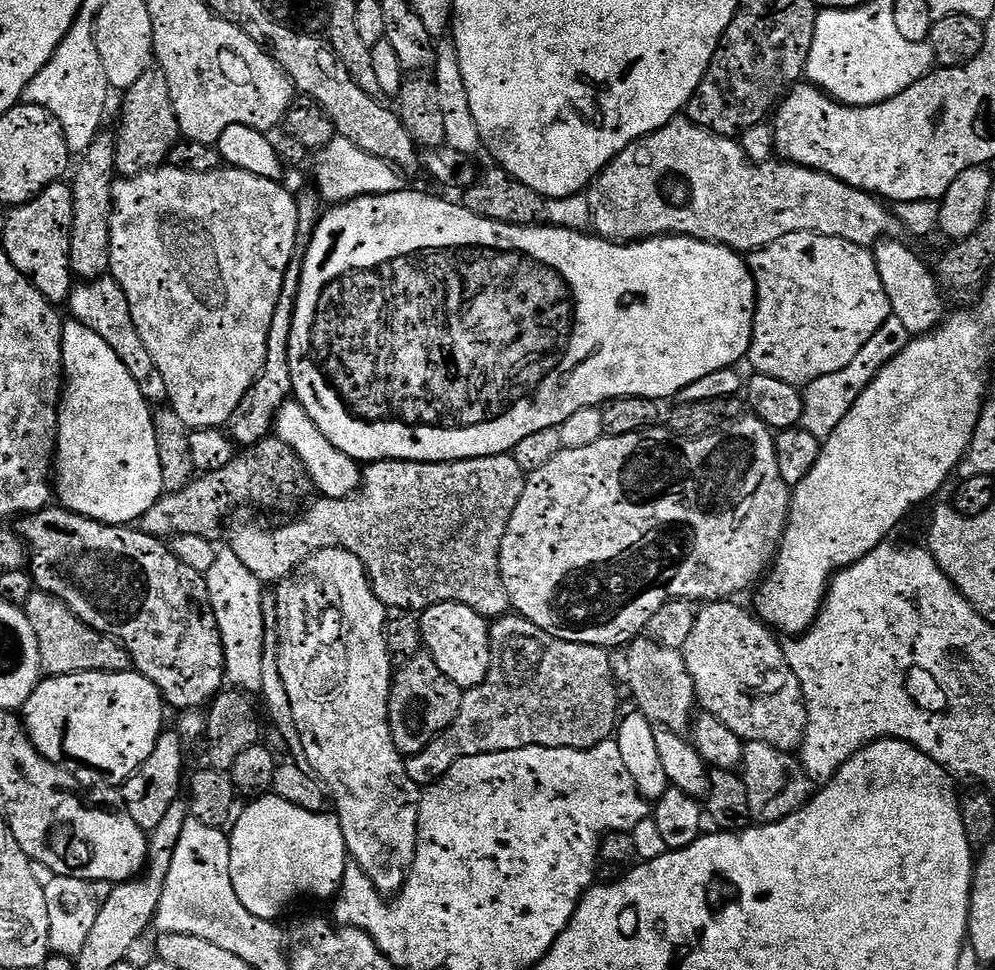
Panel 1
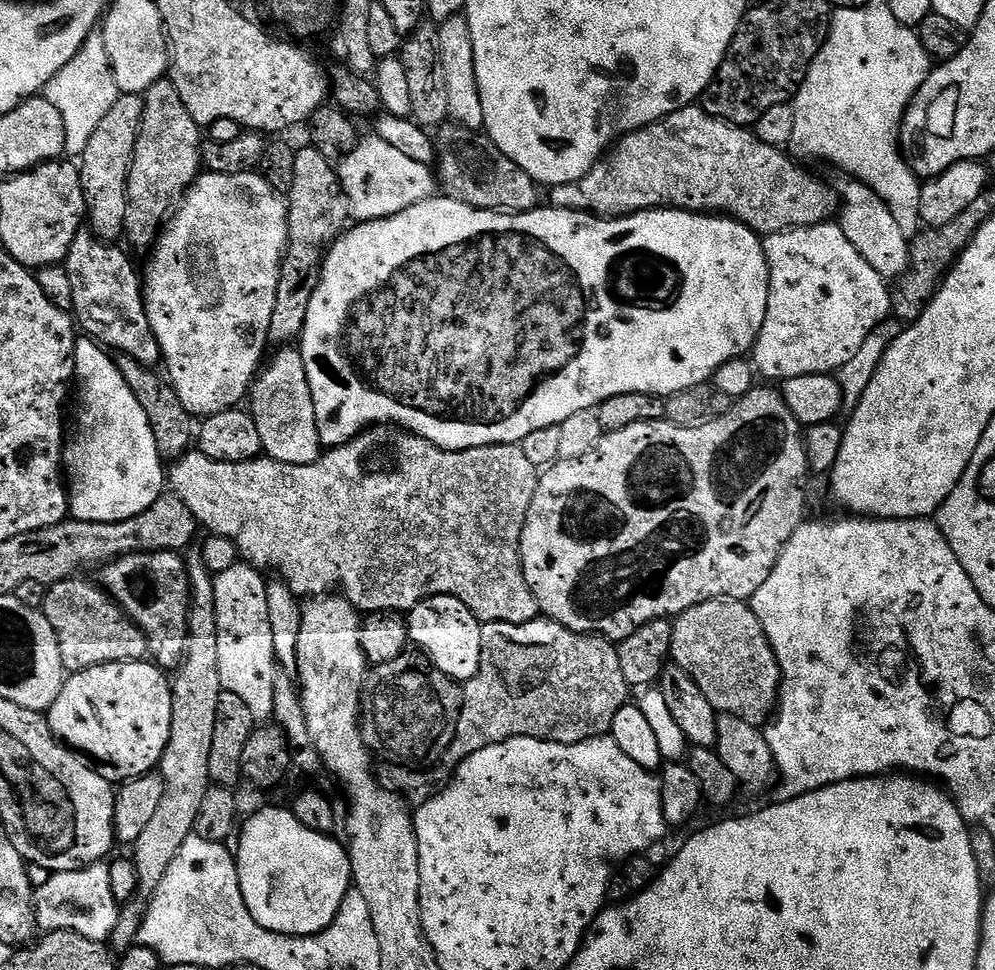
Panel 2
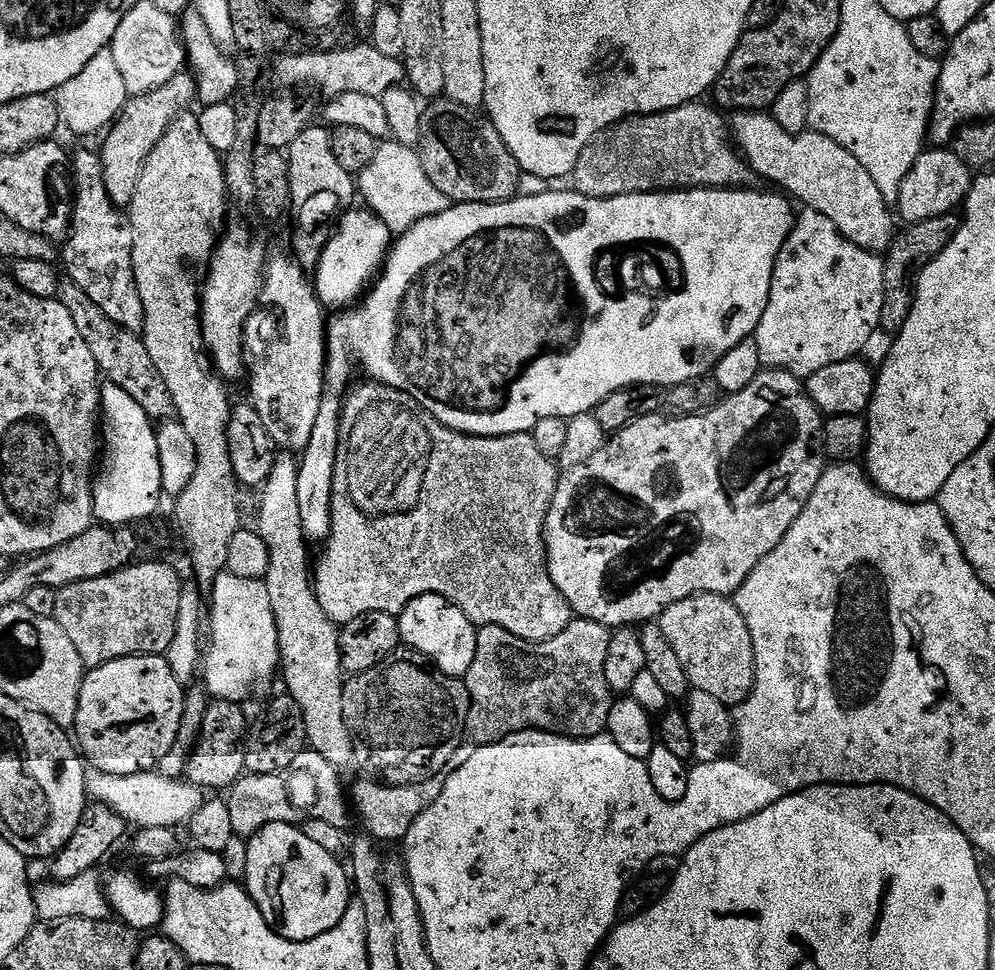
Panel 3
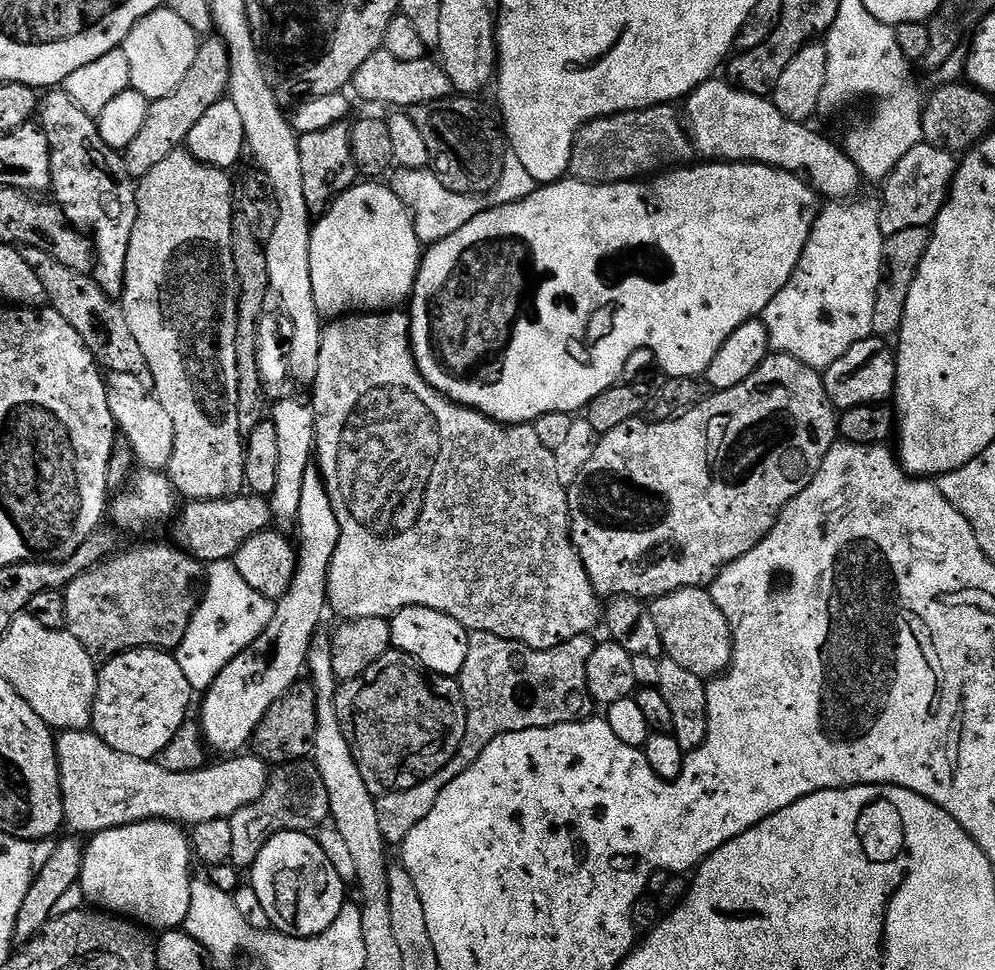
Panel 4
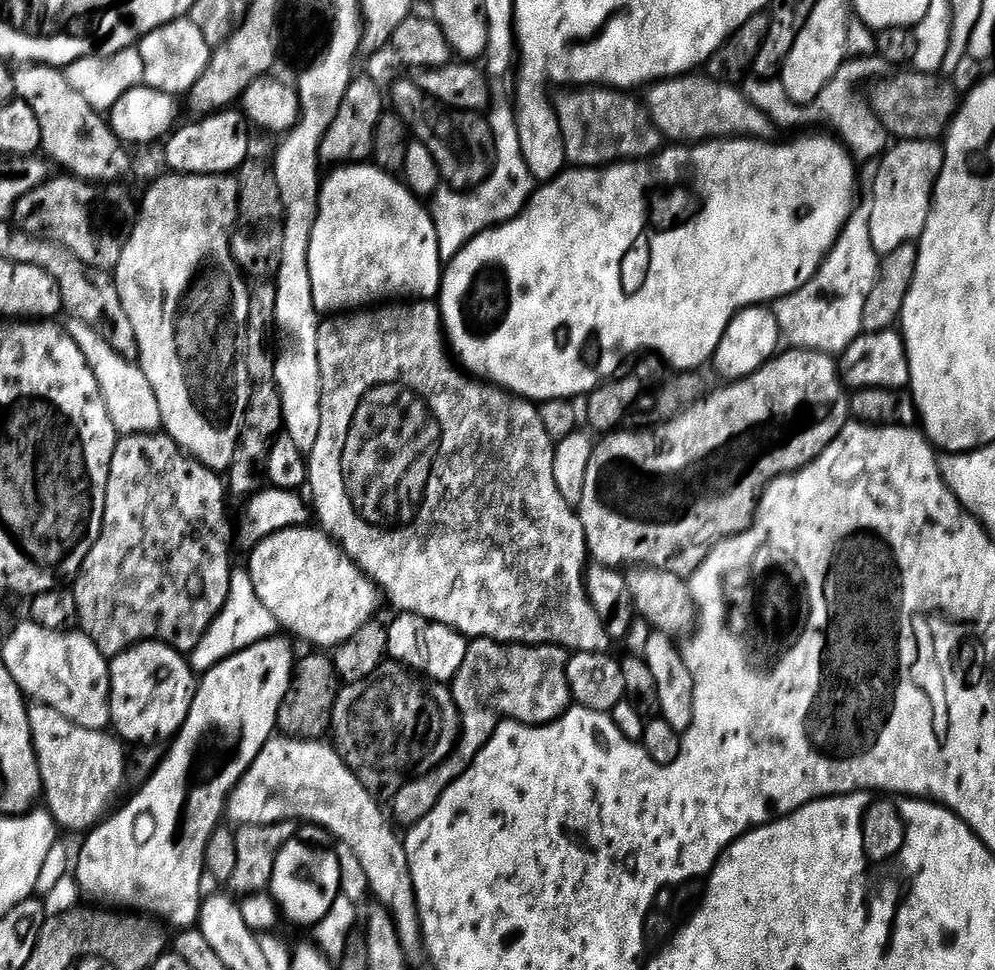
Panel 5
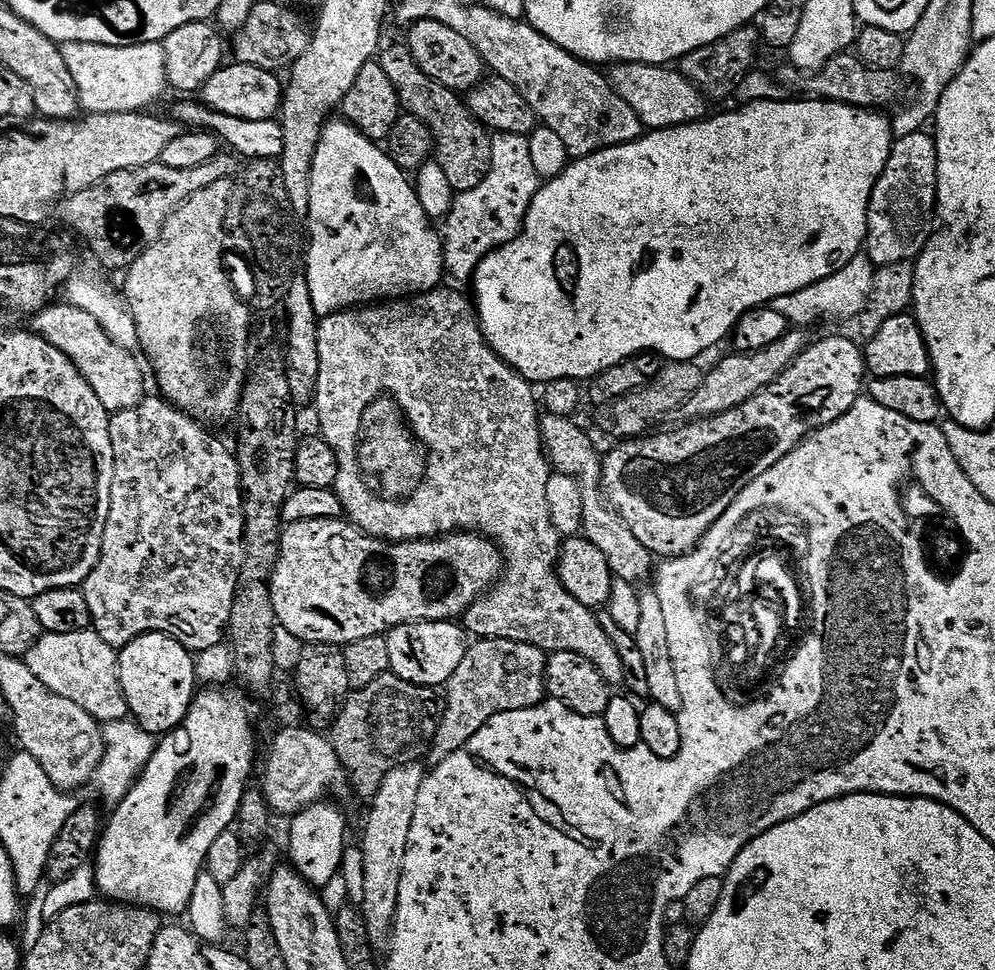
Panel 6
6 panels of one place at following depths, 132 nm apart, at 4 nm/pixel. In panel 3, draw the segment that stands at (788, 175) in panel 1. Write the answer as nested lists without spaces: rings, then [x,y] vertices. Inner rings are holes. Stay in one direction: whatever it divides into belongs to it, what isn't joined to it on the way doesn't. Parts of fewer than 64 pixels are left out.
[[[693,102],[658,114],[632,116],[602,130],[582,150],[570,175],[571,187],[586,198],[609,200],[635,192],[751,185],[752,169],[734,147],[726,120],[712,108]]]

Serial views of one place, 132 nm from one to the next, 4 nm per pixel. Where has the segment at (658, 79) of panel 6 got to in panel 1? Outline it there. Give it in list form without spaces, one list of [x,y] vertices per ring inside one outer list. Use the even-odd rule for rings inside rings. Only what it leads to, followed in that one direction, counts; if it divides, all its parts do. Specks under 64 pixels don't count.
[[[896,238],[880,241],[875,245],[874,255],[878,266],[878,278],[882,278],[882,290],[890,298],[892,315],[905,324],[909,334],[923,334],[932,331],[945,319],[942,289],[933,269],[924,265],[924,260],[912,248],[907,248]]]

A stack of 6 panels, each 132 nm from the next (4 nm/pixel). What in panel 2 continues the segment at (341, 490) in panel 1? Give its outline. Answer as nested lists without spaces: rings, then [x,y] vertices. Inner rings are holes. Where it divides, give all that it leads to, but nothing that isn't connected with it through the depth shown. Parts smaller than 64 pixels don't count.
[[[284,346],[277,352],[280,353],[272,361],[269,359],[263,365],[250,389],[250,411],[262,438],[263,455],[269,460],[287,464],[312,464],[320,459],[322,445],[306,366],[295,347]]]

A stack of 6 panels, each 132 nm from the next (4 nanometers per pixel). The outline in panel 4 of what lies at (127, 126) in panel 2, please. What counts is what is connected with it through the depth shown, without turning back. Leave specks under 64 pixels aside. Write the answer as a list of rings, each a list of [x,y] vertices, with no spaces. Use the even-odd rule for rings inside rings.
[[[219,38],[208,39],[196,51],[194,66],[190,66],[190,74],[182,78],[178,90],[166,94],[166,98],[158,98],[149,103],[142,130],[139,130],[138,136],[122,152],[124,164],[133,178],[150,174],[150,170],[154,170],[154,166],[158,166],[162,158],[177,151],[178,146],[187,141],[190,130],[194,130],[194,122],[199,122],[202,114],[210,110],[210,106],[225,99],[230,82],[228,48]]]

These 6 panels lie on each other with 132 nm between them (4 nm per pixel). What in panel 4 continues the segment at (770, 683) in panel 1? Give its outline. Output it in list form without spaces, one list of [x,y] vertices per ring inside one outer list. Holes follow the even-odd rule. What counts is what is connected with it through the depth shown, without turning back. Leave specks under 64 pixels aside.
[[[680,588],[668,595],[655,597],[649,603],[649,610],[663,640],[664,652],[681,668],[703,680],[715,679],[732,663],[732,631],[722,610],[718,609],[711,593],[705,588]]]

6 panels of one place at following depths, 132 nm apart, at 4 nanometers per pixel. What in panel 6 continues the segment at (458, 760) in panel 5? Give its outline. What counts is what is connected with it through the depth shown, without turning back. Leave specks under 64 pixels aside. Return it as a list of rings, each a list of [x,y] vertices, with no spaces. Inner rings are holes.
[[[490,638],[475,641],[468,648],[466,658],[448,679],[448,708],[446,704],[440,717],[435,751],[440,751],[441,757],[454,754],[454,750],[463,748],[465,742],[486,724],[491,716],[543,704],[546,699],[544,670],[547,657],[547,653],[532,644]]]

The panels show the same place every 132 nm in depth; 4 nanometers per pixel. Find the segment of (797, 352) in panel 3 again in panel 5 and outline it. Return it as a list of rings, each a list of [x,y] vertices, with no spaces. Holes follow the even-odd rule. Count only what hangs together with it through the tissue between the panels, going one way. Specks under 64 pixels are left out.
[[[857,206],[814,278],[802,290],[775,301],[774,311],[783,339],[789,340],[792,348],[804,348],[807,352],[847,352],[864,332],[862,310],[866,310],[870,290],[876,285],[880,261],[870,238],[870,210],[867,206]]]

